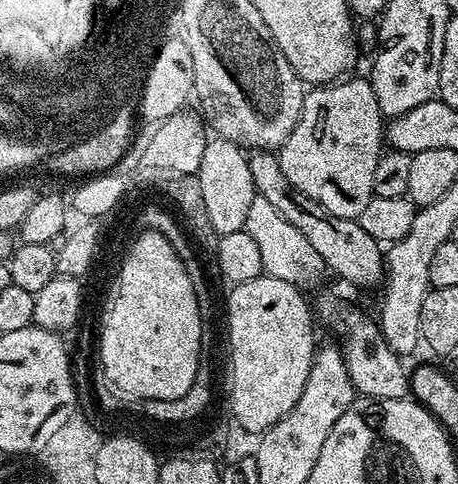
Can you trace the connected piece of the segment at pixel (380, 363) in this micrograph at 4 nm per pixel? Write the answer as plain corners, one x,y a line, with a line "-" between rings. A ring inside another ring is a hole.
325,298
318,306
315,306
316,313
334,330
335,333
341,337
339,341
339,349
341,357
345,359
347,364
347,376
351,378
351,384
354,391
358,395
367,398
378,398
379,400
395,400
396,398
406,397
410,393
409,389
409,375
410,371
405,370
402,355
397,354
389,345
387,340
381,334
380,325
376,321
373,322
360,310
357,306
348,306
345,302
340,302
337,298

